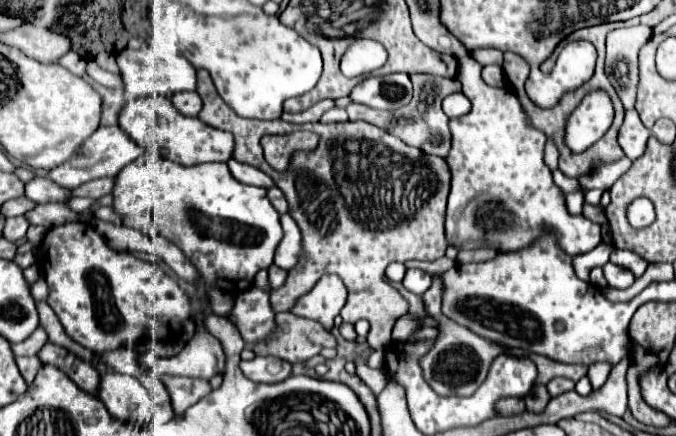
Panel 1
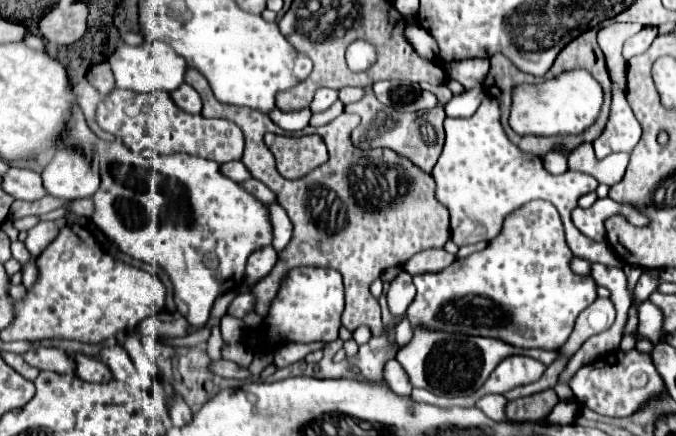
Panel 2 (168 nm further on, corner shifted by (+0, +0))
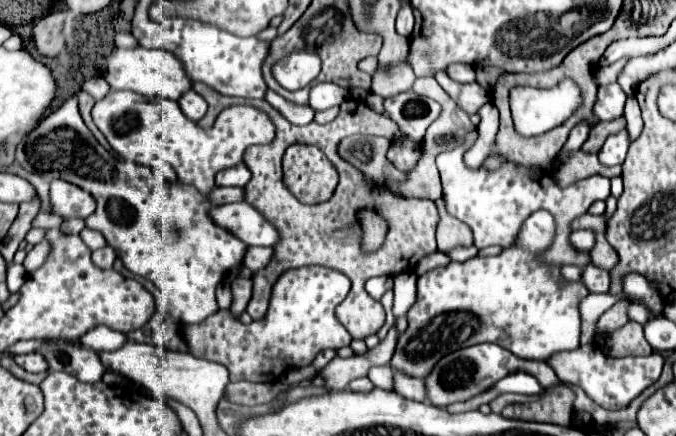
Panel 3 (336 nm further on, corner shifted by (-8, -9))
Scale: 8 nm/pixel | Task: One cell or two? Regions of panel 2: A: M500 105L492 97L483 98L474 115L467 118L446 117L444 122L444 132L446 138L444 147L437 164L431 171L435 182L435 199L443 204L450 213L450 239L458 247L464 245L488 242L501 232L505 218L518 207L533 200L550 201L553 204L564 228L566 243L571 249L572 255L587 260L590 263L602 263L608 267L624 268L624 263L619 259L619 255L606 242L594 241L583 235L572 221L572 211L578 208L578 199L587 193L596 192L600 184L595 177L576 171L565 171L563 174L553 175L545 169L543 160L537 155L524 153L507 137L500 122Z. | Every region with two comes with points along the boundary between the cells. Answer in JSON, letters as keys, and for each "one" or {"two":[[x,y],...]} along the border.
{"A":"one"}

